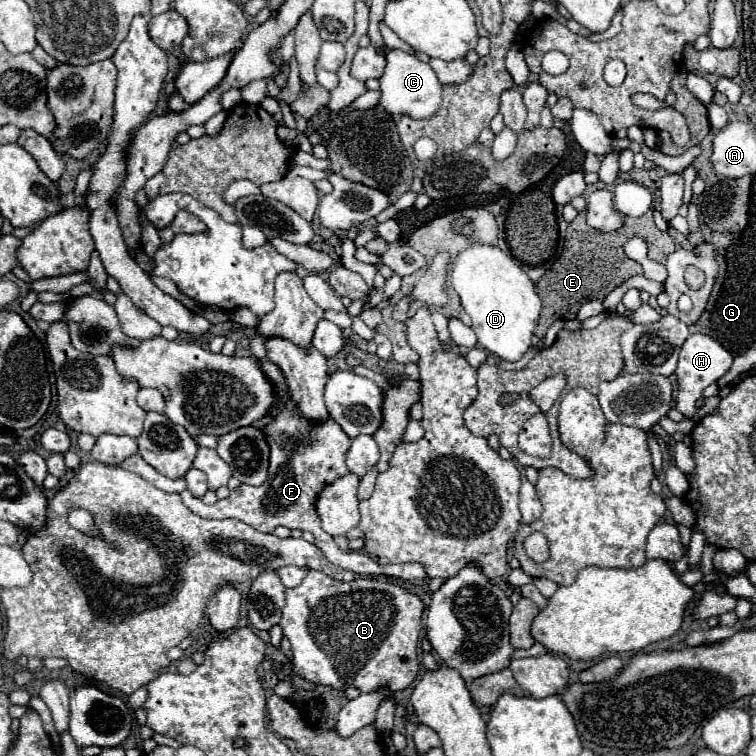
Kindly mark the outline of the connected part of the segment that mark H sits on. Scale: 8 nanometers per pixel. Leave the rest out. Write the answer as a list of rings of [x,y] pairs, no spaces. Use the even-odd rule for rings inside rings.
[[[691,334],[683,348],[681,348],[681,356],[679,356],[679,364],[677,364],[677,370],[675,370],[675,376],[677,376],[677,386],[679,386],[679,394],[677,394],[677,410],[687,418],[691,420],[693,414],[697,412],[697,406],[695,402],[701,398],[701,392],[711,384],[711,382],[717,382],[717,378],[721,378],[733,364],[733,356],[717,342],[713,340],[711,336],[707,334]]]

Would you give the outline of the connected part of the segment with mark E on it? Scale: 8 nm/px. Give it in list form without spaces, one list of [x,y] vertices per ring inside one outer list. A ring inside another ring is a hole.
[[[581,211],[573,222],[567,226],[565,246],[559,260],[551,266],[549,272],[539,280],[537,292],[541,296],[542,310],[540,320],[535,328],[535,334],[541,338],[545,336],[547,328],[559,319],[572,320],[577,310],[589,300],[603,300],[613,288],[617,288],[623,280],[643,274],[641,264],[627,258],[623,252],[623,245],[632,236],[643,236],[648,242],[648,256],[651,260],[665,264],[667,256],[675,250],[673,238],[667,232],[661,232],[653,219],[653,214],[647,212],[641,217],[624,216],[624,225],[613,234],[601,234],[593,230],[586,222],[586,212]]]

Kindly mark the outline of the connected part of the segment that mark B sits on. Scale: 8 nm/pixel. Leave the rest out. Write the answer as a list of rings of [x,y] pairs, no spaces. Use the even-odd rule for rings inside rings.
[[[311,570],[297,588],[287,590],[287,604],[281,616],[283,634],[289,638],[293,650],[289,662],[291,670],[307,682],[329,686],[333,690],[345,690],[345,686],[353,686],[361,692],[373,692],[383,686],[389,692],[405,690],[419,670],[417,640],[421,632],[421,614],[423,602],[397,584],[373,578],[339,582],[323,572]]]

